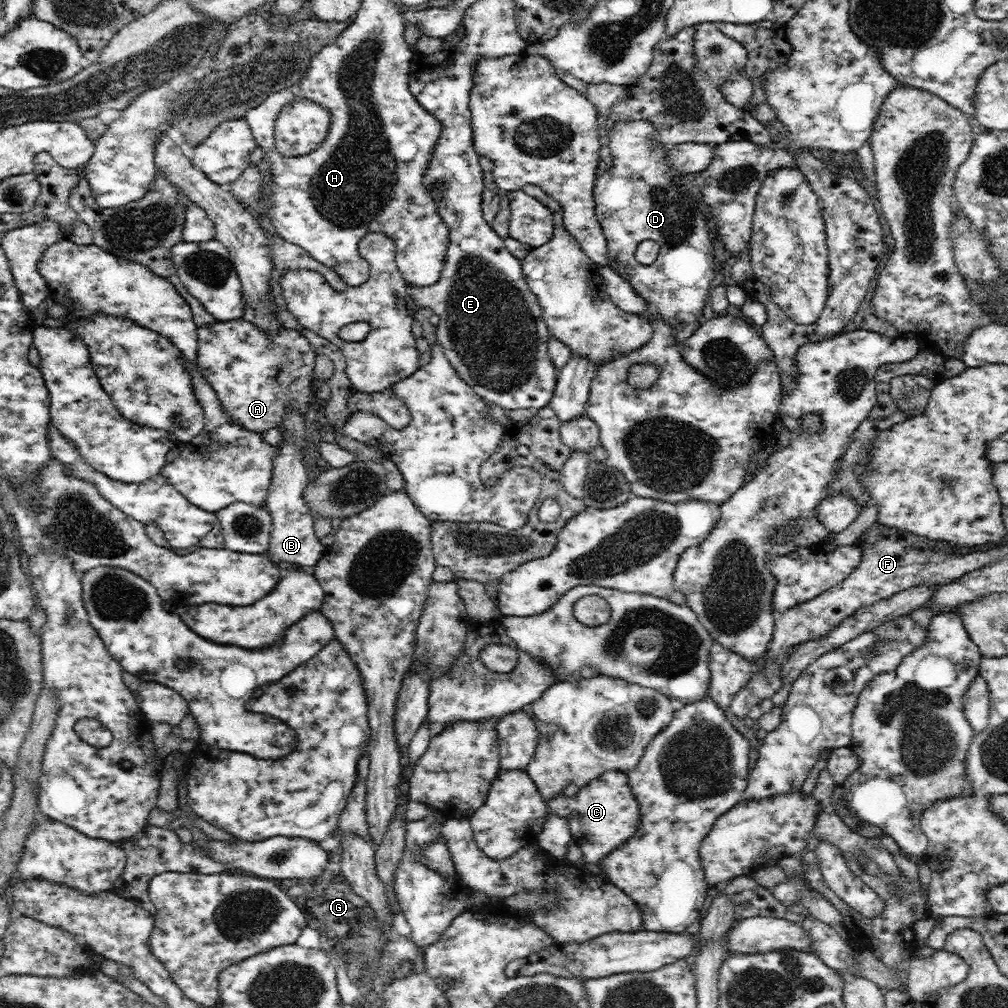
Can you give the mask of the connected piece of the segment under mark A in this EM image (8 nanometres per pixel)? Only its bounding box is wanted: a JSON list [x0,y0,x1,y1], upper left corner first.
[196,318,317,434]

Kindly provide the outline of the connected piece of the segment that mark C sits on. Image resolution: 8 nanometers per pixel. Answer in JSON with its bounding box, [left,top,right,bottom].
[547,771,640,877]

